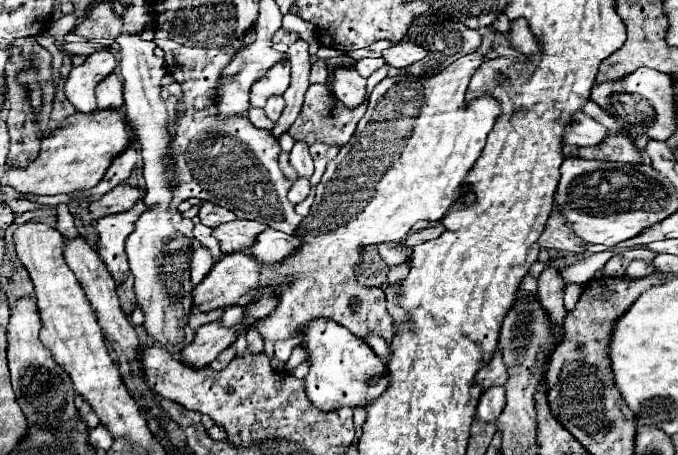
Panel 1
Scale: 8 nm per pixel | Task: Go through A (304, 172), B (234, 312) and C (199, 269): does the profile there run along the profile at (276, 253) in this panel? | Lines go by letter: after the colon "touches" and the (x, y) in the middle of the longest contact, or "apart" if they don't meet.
A: apart
B: apart
C: apart

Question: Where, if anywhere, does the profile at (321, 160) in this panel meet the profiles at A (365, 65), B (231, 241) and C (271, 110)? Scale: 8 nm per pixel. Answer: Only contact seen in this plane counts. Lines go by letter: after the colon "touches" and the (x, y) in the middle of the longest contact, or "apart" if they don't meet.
A: apart
B: apart
C: apart

